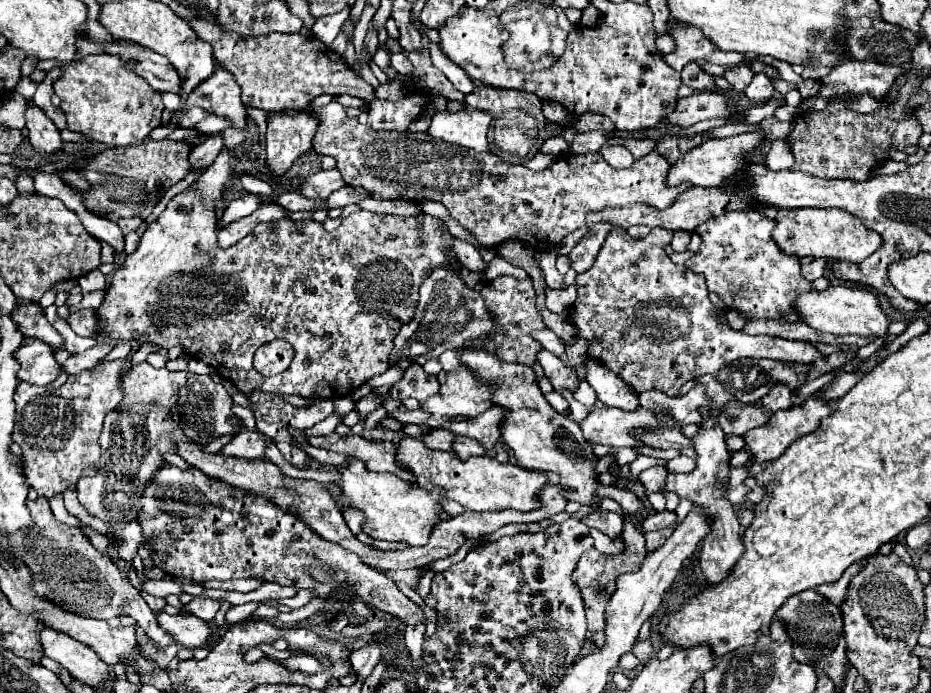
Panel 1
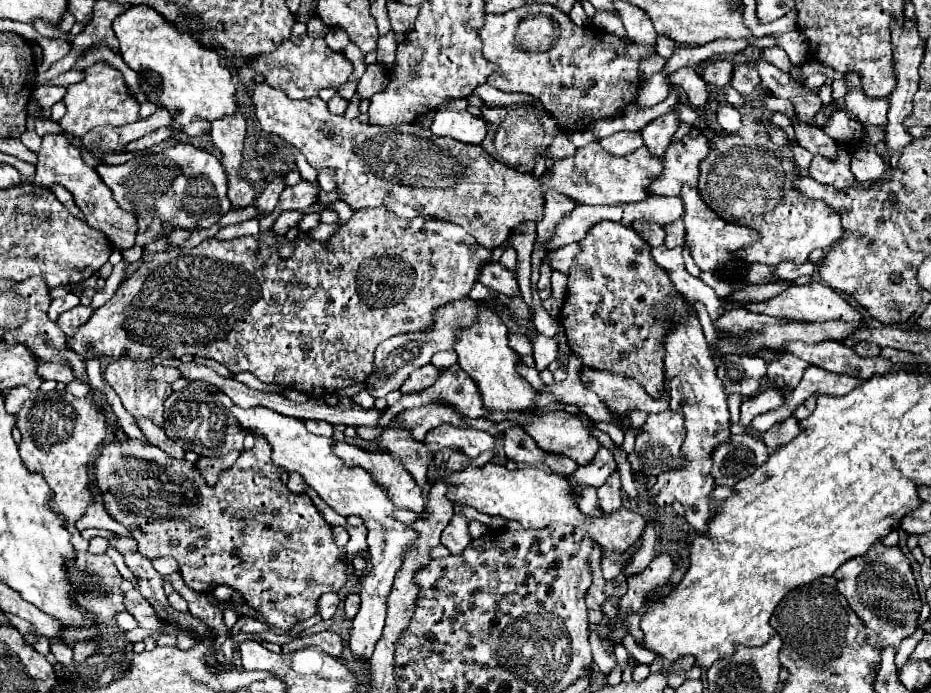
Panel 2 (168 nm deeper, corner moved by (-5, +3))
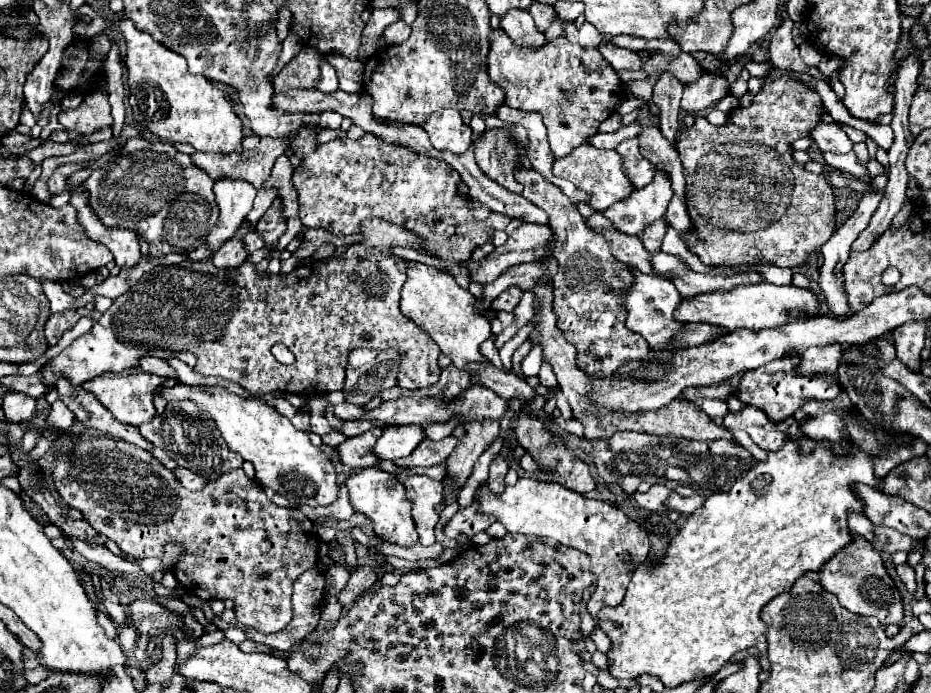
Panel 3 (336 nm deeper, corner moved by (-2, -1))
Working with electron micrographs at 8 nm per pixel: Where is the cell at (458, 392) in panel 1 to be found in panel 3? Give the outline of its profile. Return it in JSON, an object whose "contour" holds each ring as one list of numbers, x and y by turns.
{"contour":[[405,425,405,427,385,427,383,435,373,445,371,453,377,459,395,461,399,457,411,455,413,447,423,439,423,431,419,425]]}

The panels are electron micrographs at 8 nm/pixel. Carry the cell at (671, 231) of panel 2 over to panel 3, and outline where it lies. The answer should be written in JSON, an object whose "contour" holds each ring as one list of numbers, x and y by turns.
{"contour":[[663,219,653,221,653,223,641,233,641,241,643,241,645,251,657,253,659,247,661,247,661,241,663,241,663,237,665,237,665,231,667,231,667,223,665,223]]}

